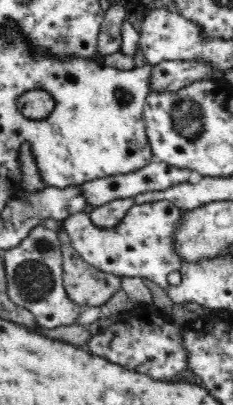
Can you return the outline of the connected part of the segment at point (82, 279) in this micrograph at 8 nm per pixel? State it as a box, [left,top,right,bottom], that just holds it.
[57,227,123,307]

